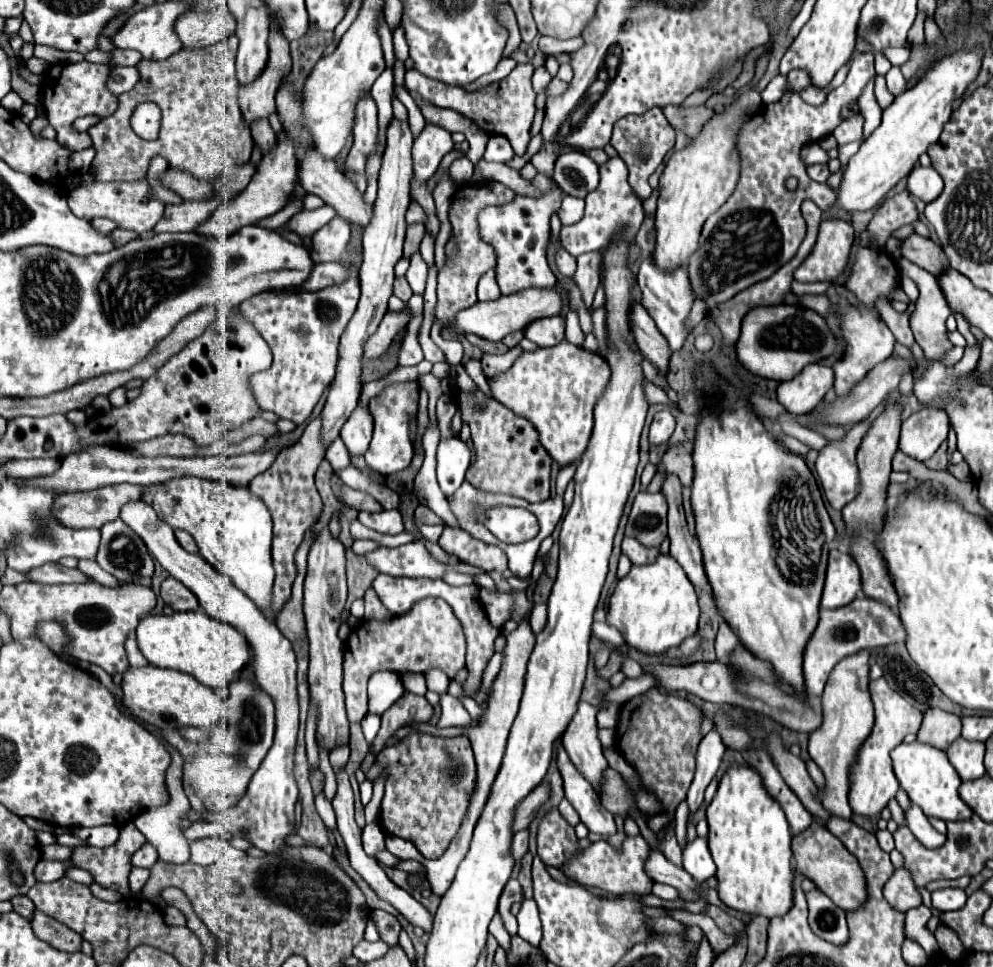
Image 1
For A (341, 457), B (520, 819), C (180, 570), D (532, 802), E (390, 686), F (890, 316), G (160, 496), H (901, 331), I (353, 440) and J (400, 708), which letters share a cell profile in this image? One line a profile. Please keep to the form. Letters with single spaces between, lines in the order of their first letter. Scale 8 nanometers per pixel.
A
B D
C
E
F H
G
I
J

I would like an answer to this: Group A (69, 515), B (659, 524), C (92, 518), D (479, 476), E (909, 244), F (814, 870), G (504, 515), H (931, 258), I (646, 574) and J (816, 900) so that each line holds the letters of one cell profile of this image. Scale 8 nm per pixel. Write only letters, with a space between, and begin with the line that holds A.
A C
B
D
E H
F
G
I
J

